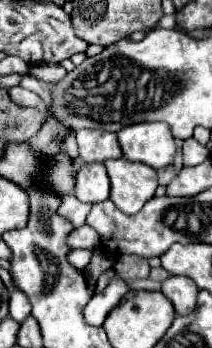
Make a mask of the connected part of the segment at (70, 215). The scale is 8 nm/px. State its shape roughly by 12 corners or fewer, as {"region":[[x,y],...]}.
{"region":[[65,195],[59,215],[85,225],[91,205],[81,203],[75,195]]}

